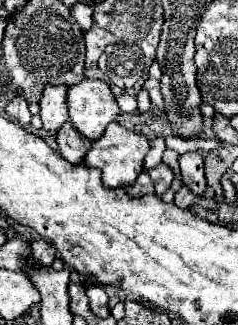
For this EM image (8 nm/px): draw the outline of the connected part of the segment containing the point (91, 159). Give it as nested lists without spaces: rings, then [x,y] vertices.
[[[110,124],[104,130],[102,138],[92,142],[92,146],[84,158],[84,164],[102,170],[102,182],[106,188],[120,188],[120,186],[132,184],[138,178],[138,174],[142,172],[144,156],[148,154],[148,150],[150,150],[150,142],[146,136],[126,130],[120,124]]]

